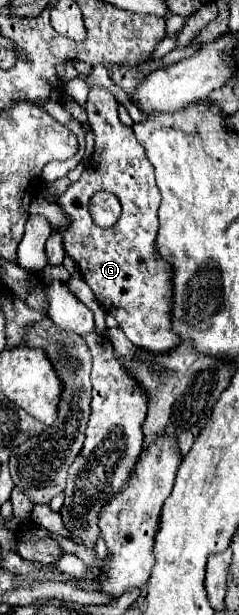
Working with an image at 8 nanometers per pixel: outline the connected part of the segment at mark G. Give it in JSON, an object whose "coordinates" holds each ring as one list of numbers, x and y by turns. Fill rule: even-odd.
{"coordinates":[[93,88,87,98,87,116,95,134,95,152,91,156,93,172,83,172,67,192,57,200,69,224,59,228,63,234,65,254,77,262,83,280,95,292,97,300,111,314,119,328,135,346,167,352,181,340,171,332,171,268,161,264,155,252,155,238,159,230,157,210,161,202,155,184,155,172,147,160,145,148,137,142,133,128,121,124,117,116,117,100,103,88],[99,190,111,192,119,198,123,214,113,228,99,228,87,208,87,200]]}

